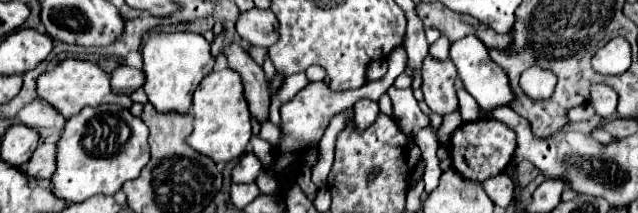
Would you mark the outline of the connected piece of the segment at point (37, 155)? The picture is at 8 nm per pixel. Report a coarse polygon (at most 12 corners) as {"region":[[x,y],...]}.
{"region":[[41,142],[33,152],[27,174],[49,178],[55,174],[57,144]]}

